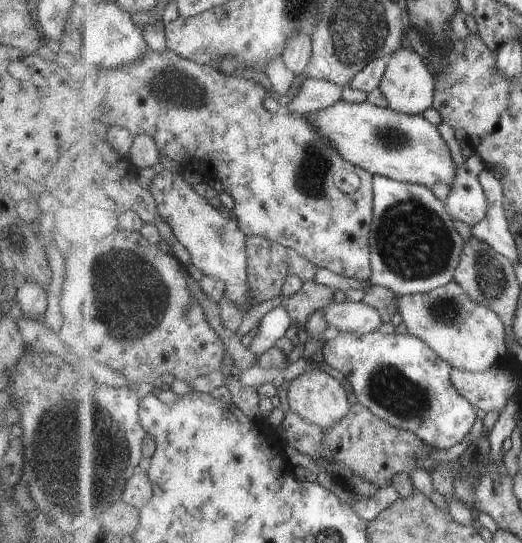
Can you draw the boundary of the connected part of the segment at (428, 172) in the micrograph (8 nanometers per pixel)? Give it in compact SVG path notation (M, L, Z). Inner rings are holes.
M340 100L332 107L307 117L318 133L329 138L343 158L372 175L430 188L434 184L445 184L451 188L454 184L457 167L452 160L450 146L437 126L430 124L421 114L406 115L389 107L379 108L367 101L353 104Z

